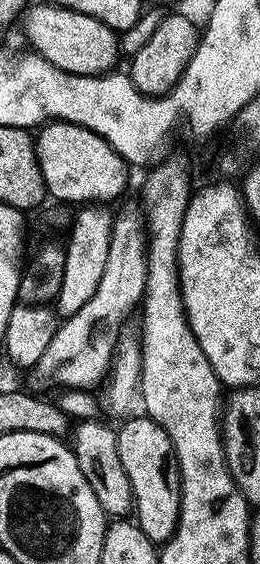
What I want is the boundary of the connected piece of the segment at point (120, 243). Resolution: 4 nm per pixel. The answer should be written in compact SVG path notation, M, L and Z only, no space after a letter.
M139 205L128 206L117 211L113 219L110 252L107 254L105 273L94 292L93 298L86 302L77 314L65 317L56 329L54 338L50 340L50 345L42 354L42 358L37 364L37 369L44 375L50 376L59 369L72 364L72 384L71 387L76 390L88 390L94 388L101 379L101 382L107 377L120 342L118 334L124 320L131 314L132 310L143 301L146 270L148 269L148 238L146 222Z

